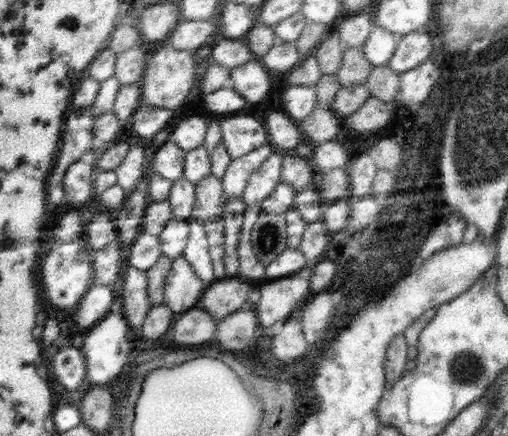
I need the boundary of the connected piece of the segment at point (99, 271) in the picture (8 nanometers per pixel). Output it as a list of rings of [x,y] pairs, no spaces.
[[[117,239],[110,241],[103,249],[91,250],[88,253],[92,259],[94,275],[101,285],[113,285],[117,283],[119,267],[121,267],[121,244]]]

